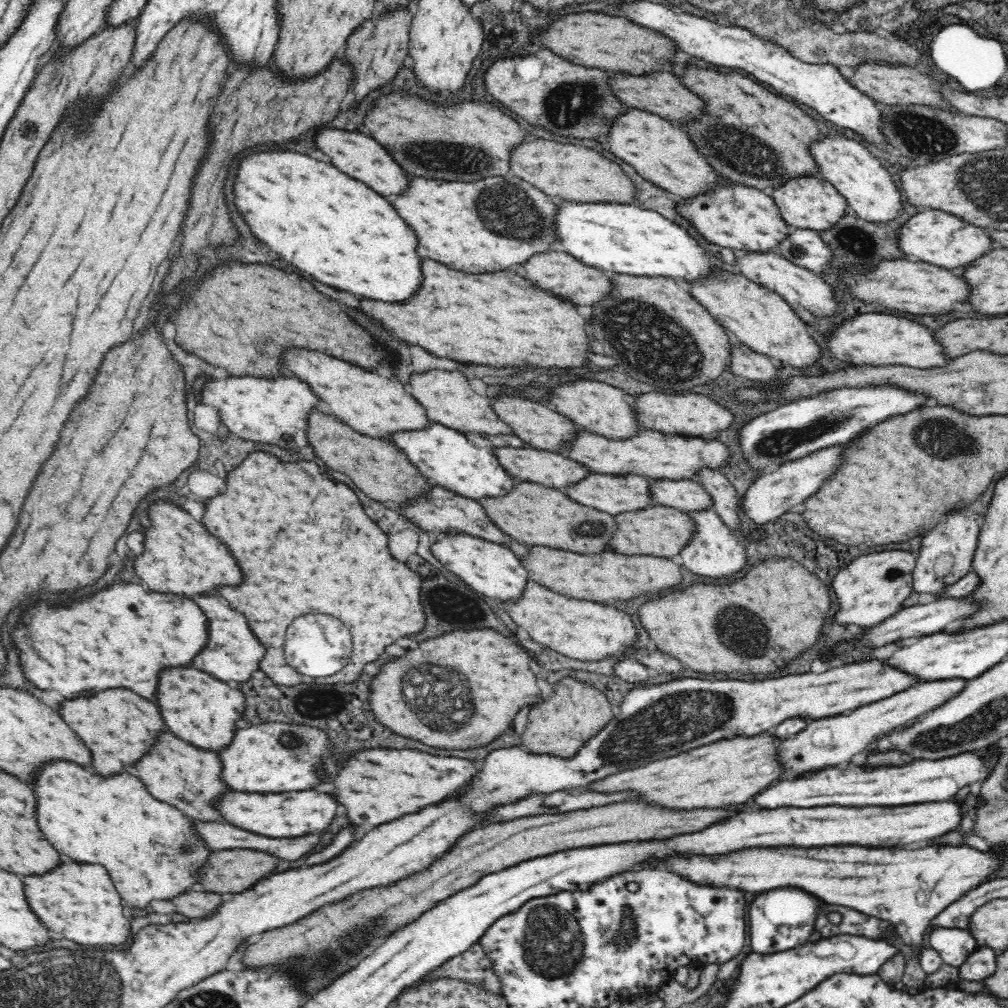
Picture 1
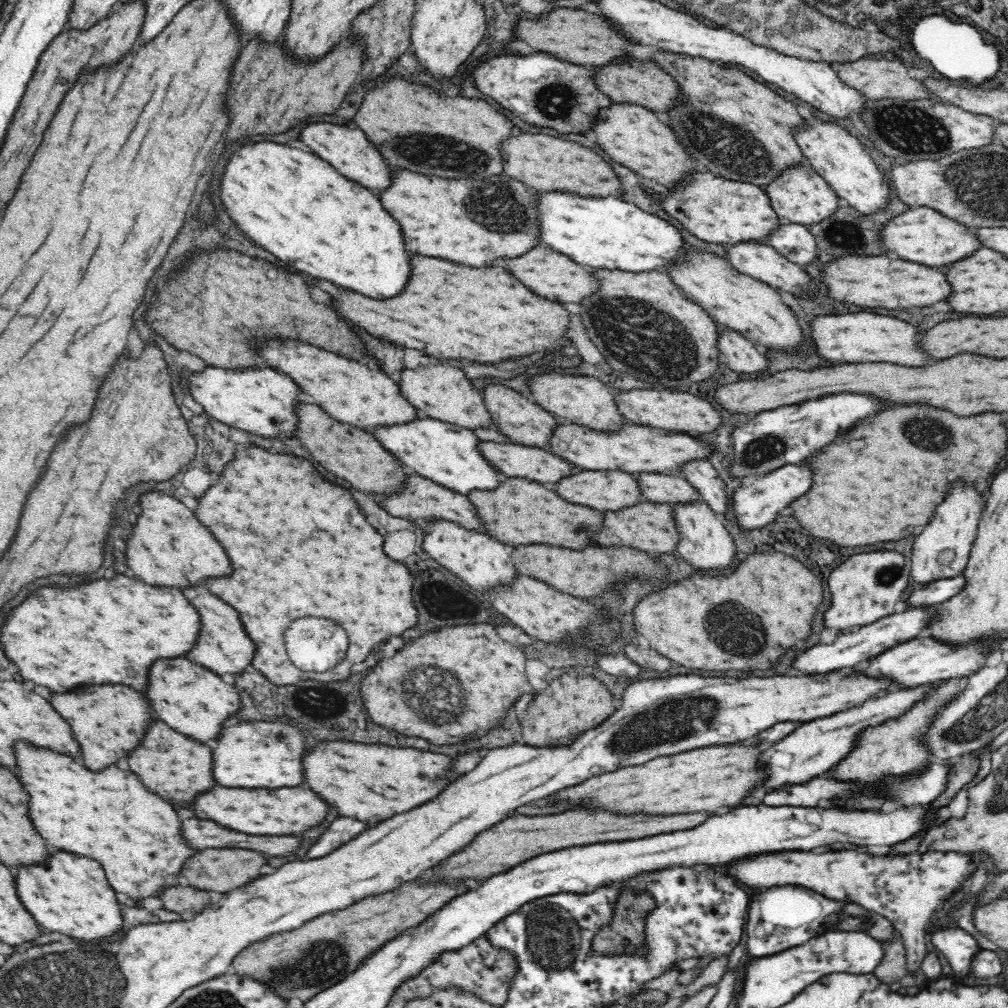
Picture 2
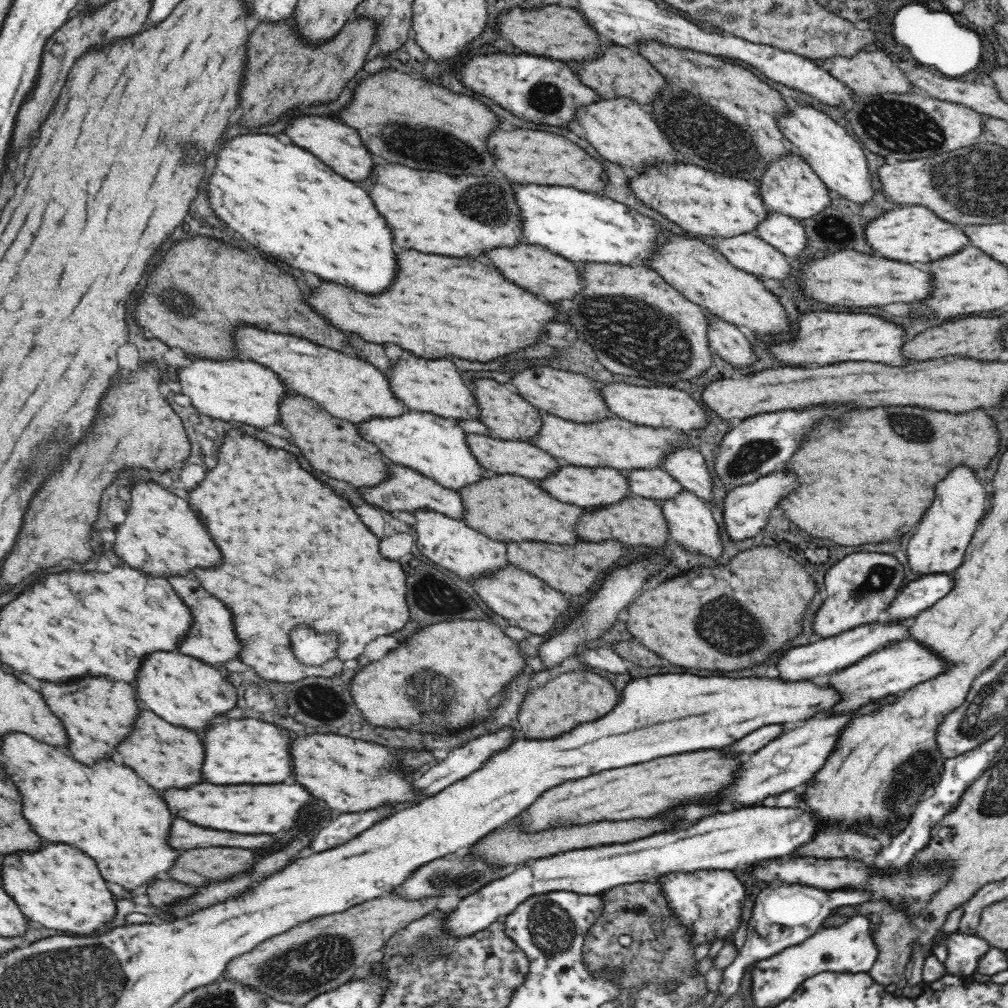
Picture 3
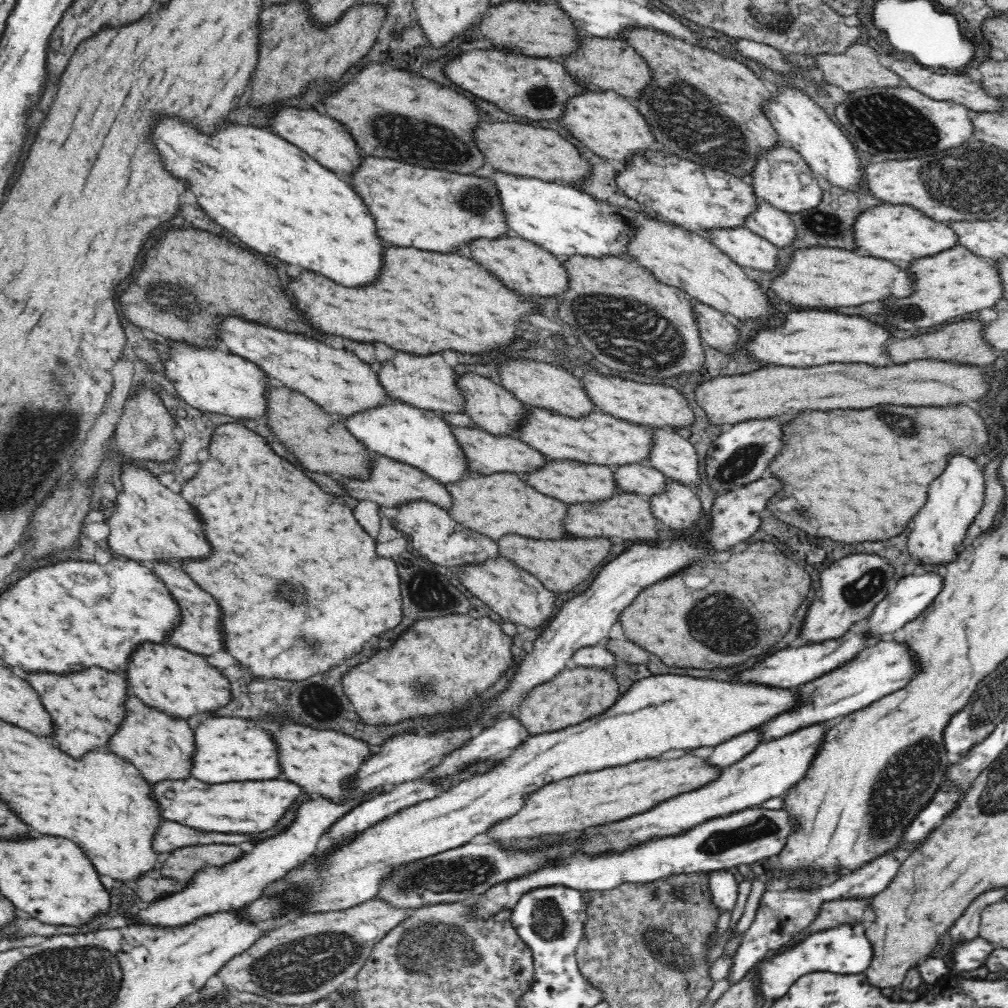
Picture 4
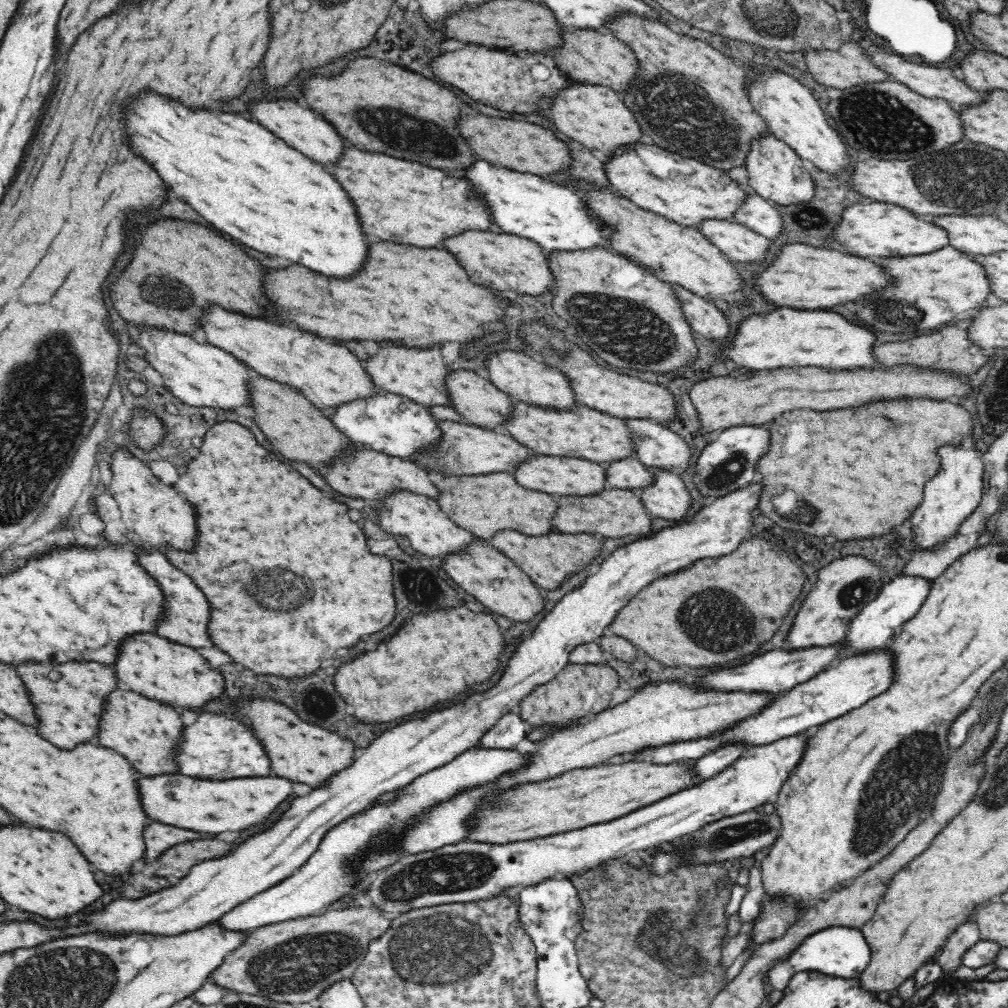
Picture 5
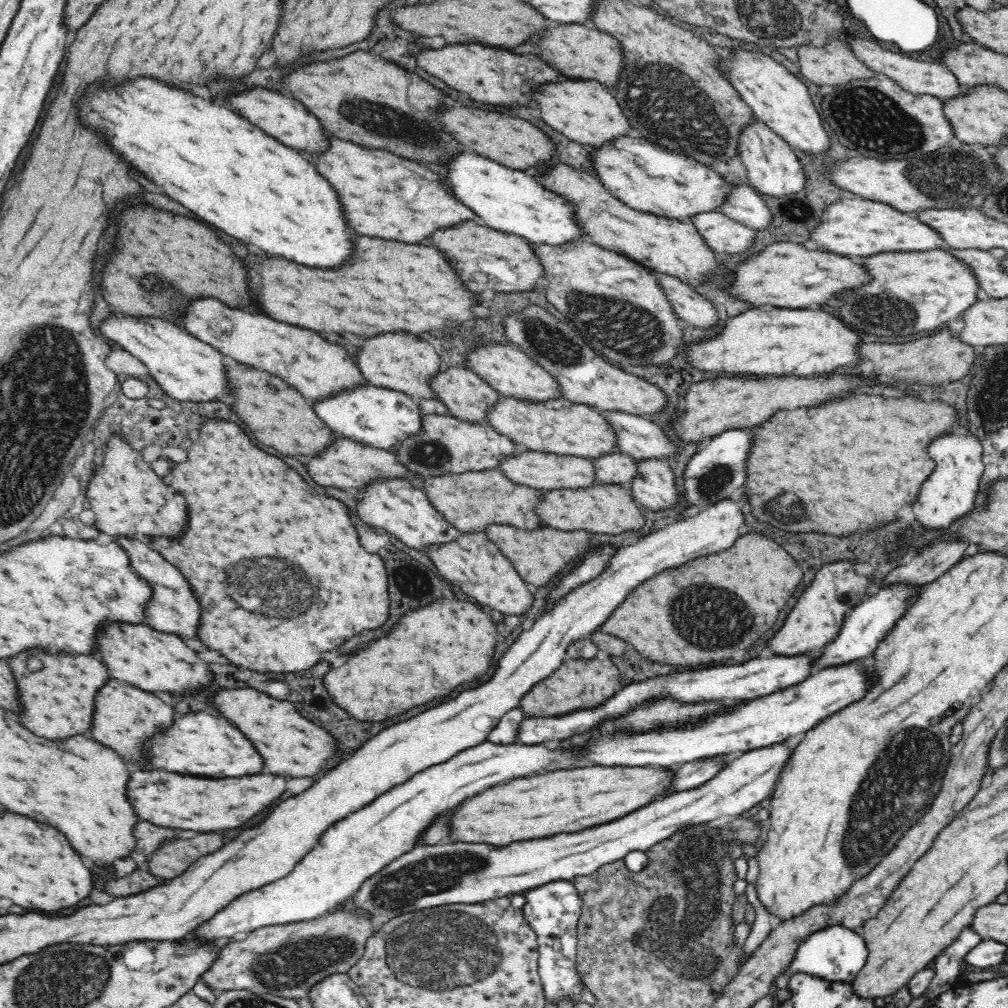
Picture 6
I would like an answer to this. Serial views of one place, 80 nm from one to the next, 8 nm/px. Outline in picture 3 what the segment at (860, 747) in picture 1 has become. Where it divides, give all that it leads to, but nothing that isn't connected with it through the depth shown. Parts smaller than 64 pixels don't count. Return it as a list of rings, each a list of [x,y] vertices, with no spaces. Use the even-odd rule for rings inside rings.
[[[898,695],[882,698],[880,701],[872,702],[870,710],[860,708],[860,710],[852,710],[842,714],[830,714],[828,716],[816,716],[809,718],[801,724],[792,725],[790,729],[780,737],[768,743],[762,750],[758,750],[746,764],[742,764],[736,786],[730,788],[728,792],[722,794],[722,800],[714,806],[706,806],[706,804],[690,803],[690,806],[684,808],[672,809],[666,816],[672,816],[678,822],[694,822],[706,814],[714,814],[718,812],[722,806],[752,806],[764,800],[764,796],[774,796],[774,794],[782,794],[788,790],[799,789],[798,786],[808,785],[813,776],[823,768],[827,758],[835,751],[839,743],[840,735],[844,734],[844,730],[848,728],[849,722],[856,715],[867,715],[874,711],[879,711],[884,705],[893,703]]]

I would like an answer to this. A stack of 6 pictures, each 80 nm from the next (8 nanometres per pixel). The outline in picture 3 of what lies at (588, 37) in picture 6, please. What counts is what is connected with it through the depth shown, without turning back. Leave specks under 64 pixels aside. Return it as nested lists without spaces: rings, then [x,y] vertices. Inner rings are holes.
[[[617,44],[604,51],[599,59],[574,63],[572,67],[575,67],[580,80],[586,86],[592,87],[604,99],[626,97],[640,104],[652,104],[669,85],[648,59],[640,54],[634,54],[628,48],[620,48]]]

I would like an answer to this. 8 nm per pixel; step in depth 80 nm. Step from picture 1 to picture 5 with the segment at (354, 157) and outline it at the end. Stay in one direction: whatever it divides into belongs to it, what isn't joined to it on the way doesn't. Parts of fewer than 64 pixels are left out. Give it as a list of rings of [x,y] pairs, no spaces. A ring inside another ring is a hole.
[[[274,99],[258,102],[251,106],[250,119],[272,131],[278,138],[287,142],[292,148],[296,148],[302,154],[308,156],[320,164],[334,166],[345,153],[350,143],[336,130],[328,119],[316,113],[309,106],[296,104],[294,101],[278,101]]]

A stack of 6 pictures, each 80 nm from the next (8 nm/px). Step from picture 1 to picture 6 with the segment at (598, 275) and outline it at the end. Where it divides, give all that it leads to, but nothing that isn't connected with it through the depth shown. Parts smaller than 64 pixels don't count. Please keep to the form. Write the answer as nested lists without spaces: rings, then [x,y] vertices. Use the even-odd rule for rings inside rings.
[[[464,222],[450,230],[438,230],[430,242],[450,258],[450,264],[472,292],[484,292],[488,288],[496,292],[528,292],[538,288],[538,280],[545,277],[534,243],[480,222]]]

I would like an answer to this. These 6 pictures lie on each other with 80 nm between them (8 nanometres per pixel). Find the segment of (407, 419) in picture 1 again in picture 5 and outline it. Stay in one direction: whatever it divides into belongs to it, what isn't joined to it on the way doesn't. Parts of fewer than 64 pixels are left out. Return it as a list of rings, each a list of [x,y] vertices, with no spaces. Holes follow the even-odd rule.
[[[220,306],[210,308],[210,312],[203,316],[203,330],[215,347],[248,364],[255,374],[298,389],[319,409],[336,408],[382,392],[373,383],[364,363],[350,354],[348,348],[332,346],[310,332],[292,330],[288,326],[280,326],[260,318],[246,318],[234,312],[220,310]]]

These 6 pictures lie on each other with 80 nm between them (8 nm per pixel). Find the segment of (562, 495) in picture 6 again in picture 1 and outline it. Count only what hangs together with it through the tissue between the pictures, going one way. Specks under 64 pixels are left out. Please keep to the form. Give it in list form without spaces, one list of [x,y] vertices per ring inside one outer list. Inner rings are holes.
[[[650,505],[642,510],[616,515],[618,529],[612,537],[612,550],[628,556],[678,559],[680,551],[695,537],[696,521],[688,513],[664,505]]]

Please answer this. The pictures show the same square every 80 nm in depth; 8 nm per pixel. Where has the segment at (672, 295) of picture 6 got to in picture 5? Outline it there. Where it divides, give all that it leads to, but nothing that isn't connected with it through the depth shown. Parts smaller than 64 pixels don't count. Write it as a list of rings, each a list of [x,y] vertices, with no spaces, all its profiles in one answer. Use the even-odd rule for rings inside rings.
[[[672,285],[677,297],[680,299],[682,310],[691,324],[696,335],[708,340],[720,340],[730,342],[730,325],[726,321],[720,309],[710,301],[680,288],[680,285]]]

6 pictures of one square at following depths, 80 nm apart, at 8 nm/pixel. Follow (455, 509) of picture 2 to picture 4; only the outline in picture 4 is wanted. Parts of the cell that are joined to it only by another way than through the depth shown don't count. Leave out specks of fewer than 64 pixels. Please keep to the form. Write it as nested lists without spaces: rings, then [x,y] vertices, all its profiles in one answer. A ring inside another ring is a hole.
[[[375,454],[374,468],[372,468],[372,476],[370,480],[363,482],[362,480],[344,480],[344,488],[352,498],[358,500],[367,500],[376,503],[378,506],[392,508],[406,503],[413,503],[414,501],[426,501],[444,509],[446,512],[452,508],[453,498],[445,486],[440,484],[432,477],[426,475],[424,472],[410,466],[404,462],[396,462],[392,458],[386,458],[383,455]]]

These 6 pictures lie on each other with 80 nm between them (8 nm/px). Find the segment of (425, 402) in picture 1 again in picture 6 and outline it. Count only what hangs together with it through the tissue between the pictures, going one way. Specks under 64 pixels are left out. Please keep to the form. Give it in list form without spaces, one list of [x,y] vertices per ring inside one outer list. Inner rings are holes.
[[[400,332],[400,334],[382,334],[366,338],[364,346],[354,357],[355,363],[364,375],[366,382],[377,387],[388,387],[411,396],[416,401],[438,399],[431,381],[440,370],[440,356],[434,346],[428,342],[420,342],[416,336]]]

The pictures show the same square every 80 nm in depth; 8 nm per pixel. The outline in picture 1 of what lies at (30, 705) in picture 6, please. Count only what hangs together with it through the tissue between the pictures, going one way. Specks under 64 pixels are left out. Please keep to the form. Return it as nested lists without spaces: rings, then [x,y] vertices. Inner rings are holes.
[[[124,688],[104,690],[90,698],[67,699],[62,704],[61,717],[90,748],[94,758],[92,766],[104,778],[120,774],[124,772],[124,766],[134,766],[146,757],[156,738],[166,730],[158,706]]]

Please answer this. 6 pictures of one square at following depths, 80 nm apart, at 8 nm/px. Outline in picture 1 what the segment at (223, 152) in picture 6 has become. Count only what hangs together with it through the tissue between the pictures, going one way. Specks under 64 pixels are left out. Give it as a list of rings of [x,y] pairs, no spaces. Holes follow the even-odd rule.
[[[265,151],[244,158],[234,182],[234,204],[250,230],[288,264],[312,274],[316,280],[336,290],[346,290],[362,298],[384,302],[406,302],[422,286],[420,256],[416,252],[416,232],[398,216],[394,206],[334,166],[310,155],[292,151]]]

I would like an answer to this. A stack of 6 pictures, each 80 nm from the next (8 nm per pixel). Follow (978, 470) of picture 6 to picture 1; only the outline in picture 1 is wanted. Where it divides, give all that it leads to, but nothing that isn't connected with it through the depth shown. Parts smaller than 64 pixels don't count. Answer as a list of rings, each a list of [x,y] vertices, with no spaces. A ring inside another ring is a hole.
[[[960,510],[946,516],[936,530],[928,532],[922,540],[921,555],[917,558],[916,568],[913,570],[913,591],[920,594],[934,595],[940,599],[942,594],[958,582],[965,574],[973,571],[973,560],[979,543],[981,528],[976,522],[976,512]]]

